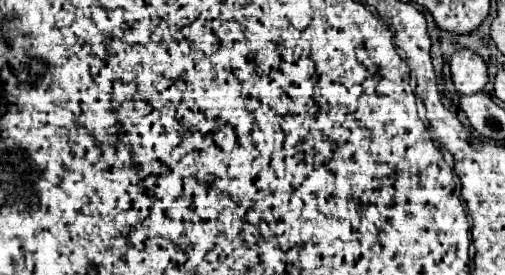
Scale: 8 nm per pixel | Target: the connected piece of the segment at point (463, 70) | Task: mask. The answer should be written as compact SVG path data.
M458 49L450 57L450 73L458 93L472 95L484 89L488 83L488 67L480 55L470 49Z

